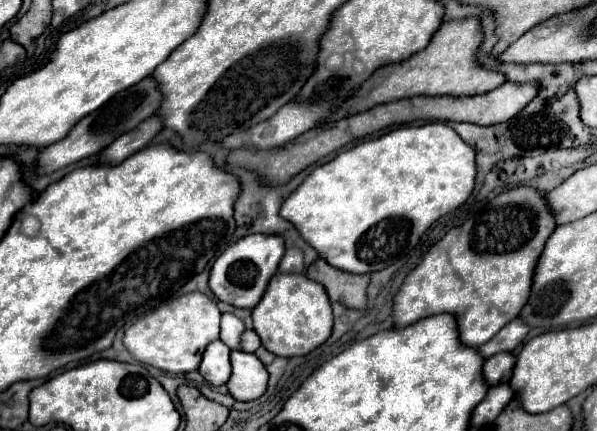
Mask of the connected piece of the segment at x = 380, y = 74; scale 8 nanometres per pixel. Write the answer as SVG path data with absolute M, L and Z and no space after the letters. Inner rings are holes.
M478 17L444 21L426 49L414 53L412 57L408 57L404 61L378 67L370 75L370 79L362 83L358 93L352 95L328 119L328 123L354 115L354 113L360 113L360 111L366 111L374 105L398 101L404 97L416 97L416 95L458 95L458 97L462 97L462 95L488 93L488 91L496 89L498 85L506 83L506 75L500 71L486 69L478 63L478 51L480 51L482 43L484 43L484 31L482 31ZM418 91L432 91L432 93L418 93ZM390 95L394 95L394 97L390 97Z

